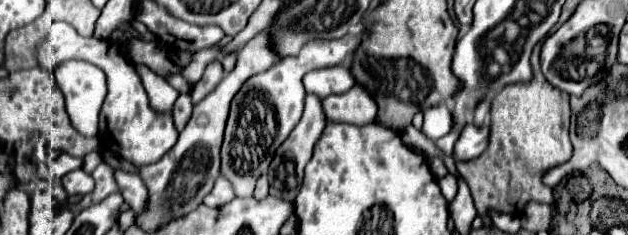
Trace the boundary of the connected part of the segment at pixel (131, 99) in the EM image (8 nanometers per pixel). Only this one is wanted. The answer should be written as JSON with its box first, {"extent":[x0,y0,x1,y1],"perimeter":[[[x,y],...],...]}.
{"extent":[35,23,179,165],"perimeter":[[[51,23],[47,37],[35,49],[35,57],[39,67],[47,71],[53,71],[57,65],[61,65],[67,59],[83,59],[103,69],[103,73],[107,75],[107,87],[109,87],[107,99],[103,103],[101,123],[99,123],[99,141],[103,149],[115,155],[121,155],[133,165],[145,165],[161,159],[175,145],[179,131],[173,123],[173,113],[155,111],[149,105],[149,97],[135,71],[135,65],[127,59],[119,43],[103,41],[95,37],[81,37],[67,23]]]}

